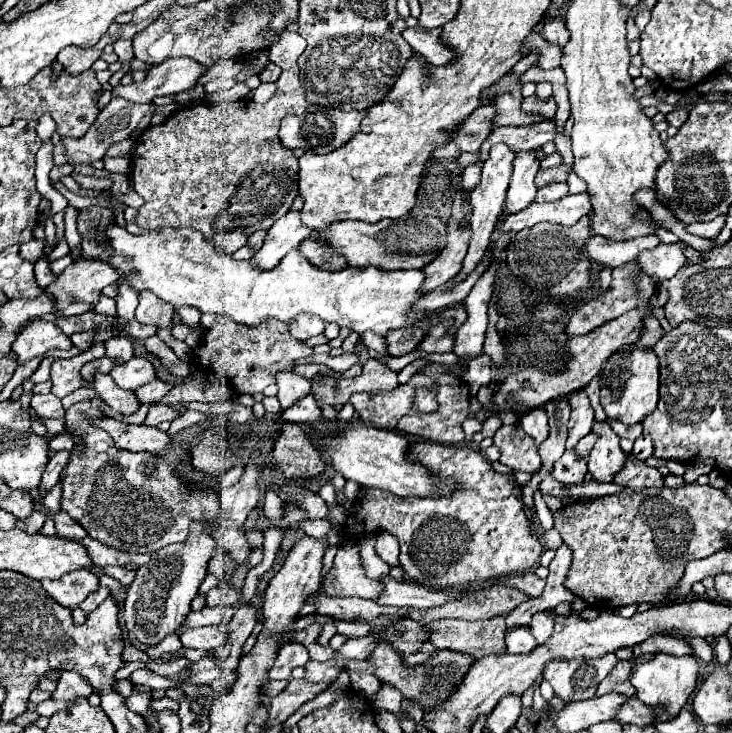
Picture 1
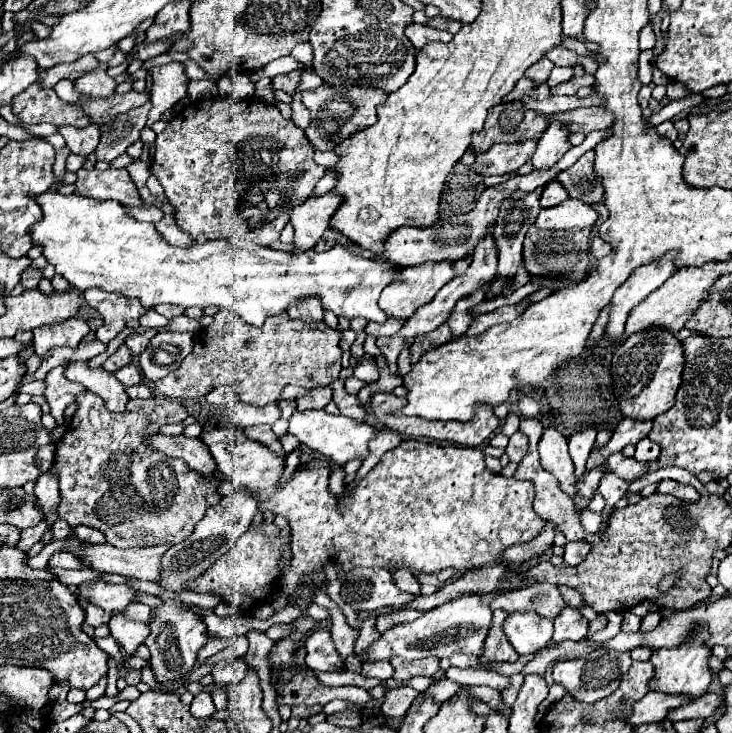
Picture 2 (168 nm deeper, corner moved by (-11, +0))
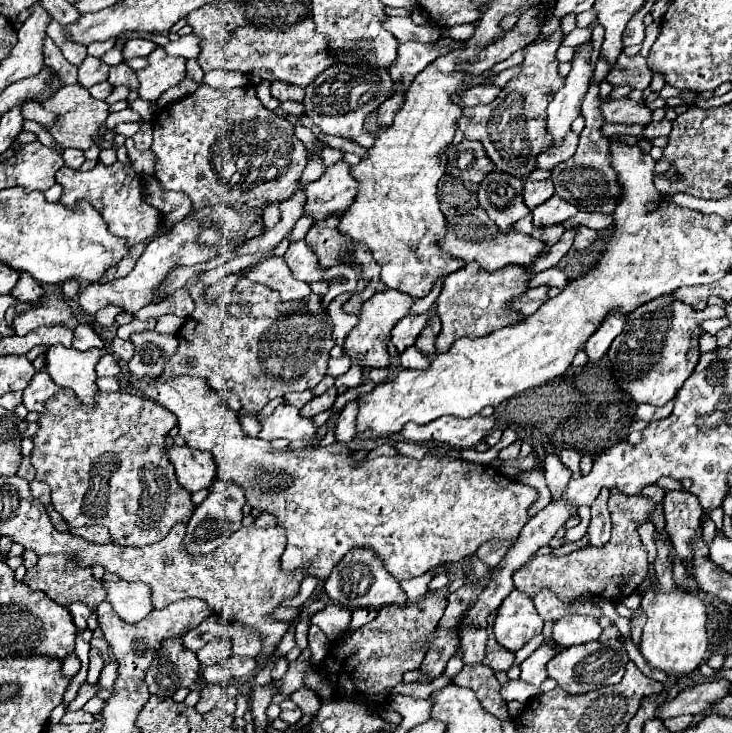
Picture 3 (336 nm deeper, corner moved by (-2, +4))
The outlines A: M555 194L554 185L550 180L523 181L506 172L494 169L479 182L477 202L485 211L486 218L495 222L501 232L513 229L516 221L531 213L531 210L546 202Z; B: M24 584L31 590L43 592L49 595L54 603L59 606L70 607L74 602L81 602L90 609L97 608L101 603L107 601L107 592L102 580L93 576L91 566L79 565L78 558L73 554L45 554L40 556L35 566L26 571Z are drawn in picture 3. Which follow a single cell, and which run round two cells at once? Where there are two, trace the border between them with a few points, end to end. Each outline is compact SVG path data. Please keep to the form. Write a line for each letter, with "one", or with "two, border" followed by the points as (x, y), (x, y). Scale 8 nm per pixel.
A: two, border (523, 181), (521, 196), (523, 203), (530, 211)
B: one

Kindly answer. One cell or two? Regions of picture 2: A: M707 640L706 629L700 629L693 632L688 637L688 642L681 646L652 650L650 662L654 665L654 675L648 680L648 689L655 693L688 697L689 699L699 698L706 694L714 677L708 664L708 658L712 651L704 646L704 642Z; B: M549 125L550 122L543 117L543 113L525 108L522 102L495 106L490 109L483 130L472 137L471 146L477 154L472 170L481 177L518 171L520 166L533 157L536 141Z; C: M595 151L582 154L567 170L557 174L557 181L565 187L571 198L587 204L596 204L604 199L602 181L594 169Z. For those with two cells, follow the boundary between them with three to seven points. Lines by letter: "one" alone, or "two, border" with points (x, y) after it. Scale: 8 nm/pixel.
A: one
B: two, border (536, 140), (531, 136), (521, 141), (497, 142), (477, 154)
C: one

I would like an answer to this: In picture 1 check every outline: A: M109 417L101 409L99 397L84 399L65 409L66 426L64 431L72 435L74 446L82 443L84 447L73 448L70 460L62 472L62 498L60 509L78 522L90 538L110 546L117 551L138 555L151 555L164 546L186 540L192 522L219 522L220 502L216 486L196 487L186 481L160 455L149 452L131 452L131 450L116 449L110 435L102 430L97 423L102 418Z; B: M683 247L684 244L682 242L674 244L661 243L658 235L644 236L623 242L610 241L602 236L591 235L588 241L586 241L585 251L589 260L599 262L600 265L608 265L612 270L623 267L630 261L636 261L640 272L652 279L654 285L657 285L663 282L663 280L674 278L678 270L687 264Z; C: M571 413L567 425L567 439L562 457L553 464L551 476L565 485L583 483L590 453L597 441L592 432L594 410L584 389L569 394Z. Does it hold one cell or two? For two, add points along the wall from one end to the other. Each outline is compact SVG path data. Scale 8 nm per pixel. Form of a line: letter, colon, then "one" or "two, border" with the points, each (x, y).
A: one
B: two, border (661, 243), (649, 249), (644, 249), (635, 260)
C: two, border (591, 432), (585, 435), (572, 449), (565, 450)

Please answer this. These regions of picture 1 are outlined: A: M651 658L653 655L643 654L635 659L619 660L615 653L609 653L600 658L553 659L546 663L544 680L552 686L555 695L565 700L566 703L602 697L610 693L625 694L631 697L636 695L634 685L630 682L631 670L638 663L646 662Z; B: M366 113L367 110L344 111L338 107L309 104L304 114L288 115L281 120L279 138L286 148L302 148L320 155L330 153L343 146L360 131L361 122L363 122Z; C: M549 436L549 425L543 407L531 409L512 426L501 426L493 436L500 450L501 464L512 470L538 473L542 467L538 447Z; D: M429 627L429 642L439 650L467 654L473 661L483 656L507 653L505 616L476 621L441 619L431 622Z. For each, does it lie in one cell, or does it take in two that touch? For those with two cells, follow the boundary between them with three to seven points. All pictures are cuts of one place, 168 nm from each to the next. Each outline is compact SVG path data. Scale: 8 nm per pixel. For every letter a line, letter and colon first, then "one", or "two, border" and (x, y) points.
A: two, border (619, 661), (597, 684), (594, 692), (595, 696)
B: one
C: two, border (518, 422), (518, 425), (532, 438), (537, 447)
D: one

